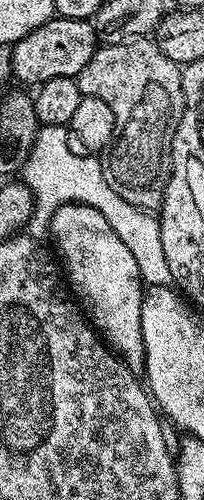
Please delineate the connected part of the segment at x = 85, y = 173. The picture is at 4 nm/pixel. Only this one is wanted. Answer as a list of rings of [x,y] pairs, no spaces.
[[[43,125],[39,128],[34,146],[24,159],[26,165],[20,174],[21,180],[32,191],[34,210],[31,222],[39,221],[42,227],[49,226],[50,217],[59,205],[67,205],[75,201],[81,205],[91,205],[108,219],[112,231],[120,235],[120,240],[132,251],[136,259],[136,267],[140,267],[140,275],[147,286],[174,285],[172,271],[168,271],[168,259],[164,259],[164,247],[160,243],[160,223],[153,212],[132,207],[128,199],[120,199],[112,187],[108,187],[108,179],[104,179],[102,161],[97,156],[76,155],[72,147],[68,147],[61,125]]]

